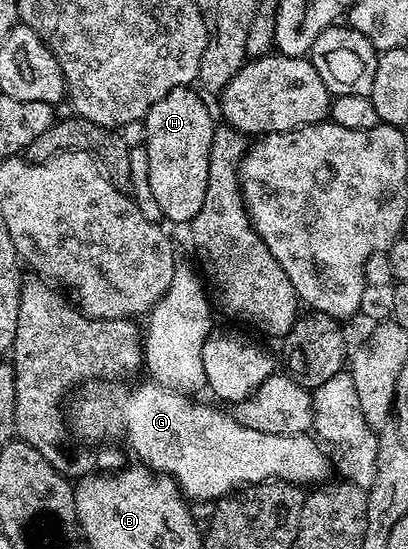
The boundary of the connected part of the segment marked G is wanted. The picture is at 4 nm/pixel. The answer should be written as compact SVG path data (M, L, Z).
M86 382L80 385L76 393L77 401L73 404L73 416L71 412L72 427L74 424L89 440L117 440L122 436L129 443L130 450L138 456L134 456L138 461L144 462L154 472L176 480L182 493L193 502L216 502L234 490L240 490L250 484L263 484L270 478L285 480L298 486L317 486L330 479L330 457L312 435L263 434L259 430L243 426L234 415L224 416L217 408L196 404L189 397L192 395L184 391L164 388L156 382L148 383L137 384L134 388L129 382Z

